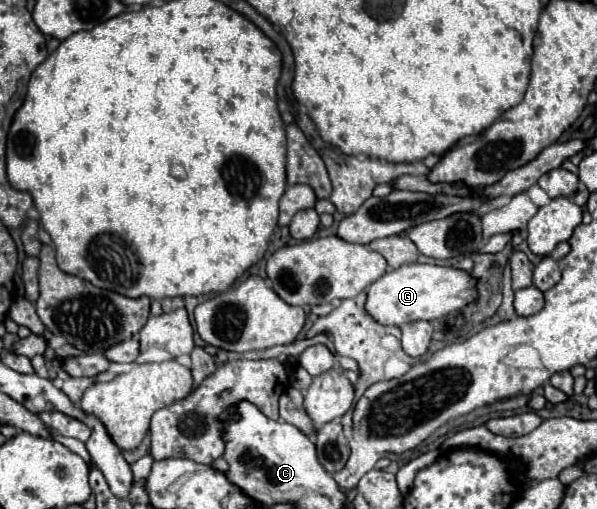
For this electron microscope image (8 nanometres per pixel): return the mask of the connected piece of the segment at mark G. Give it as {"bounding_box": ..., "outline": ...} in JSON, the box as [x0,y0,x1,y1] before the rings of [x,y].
{"bounding_box":[367,264,475,326],"outline":[[[403,264],[389,274],[383,274],[377,282],[367,288],[367,312],[379,324],[403,326],[413,320],[435,320],[453,310],[459,310],[475,300],[475,278],[471,272],[451,268],[451,266],[435,266],[435,264]]]}

